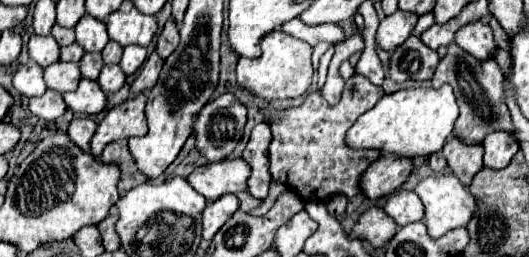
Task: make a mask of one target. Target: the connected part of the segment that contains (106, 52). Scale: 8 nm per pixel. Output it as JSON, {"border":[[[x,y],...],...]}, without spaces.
{"border":[[[110,40],[106,44],[106,48],[102,50],[102,58],[104,58],[104,64],[118,64],[122,58],[122,46],[118,46],[118,42]]]}

